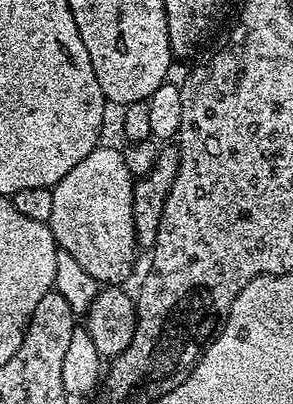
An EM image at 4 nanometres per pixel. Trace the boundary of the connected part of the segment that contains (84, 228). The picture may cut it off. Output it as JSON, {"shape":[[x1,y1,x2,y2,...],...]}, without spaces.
{"shape":[[96,146,92,152,65,178,61,178,53,188,53,214,49,221,51,233,55,236,56,245,73,256,79,266,103,286,119,286,131,272,131,263,135,260,137,245,135,227,133,226,133,175,127,169,127,160,115,148]]}

